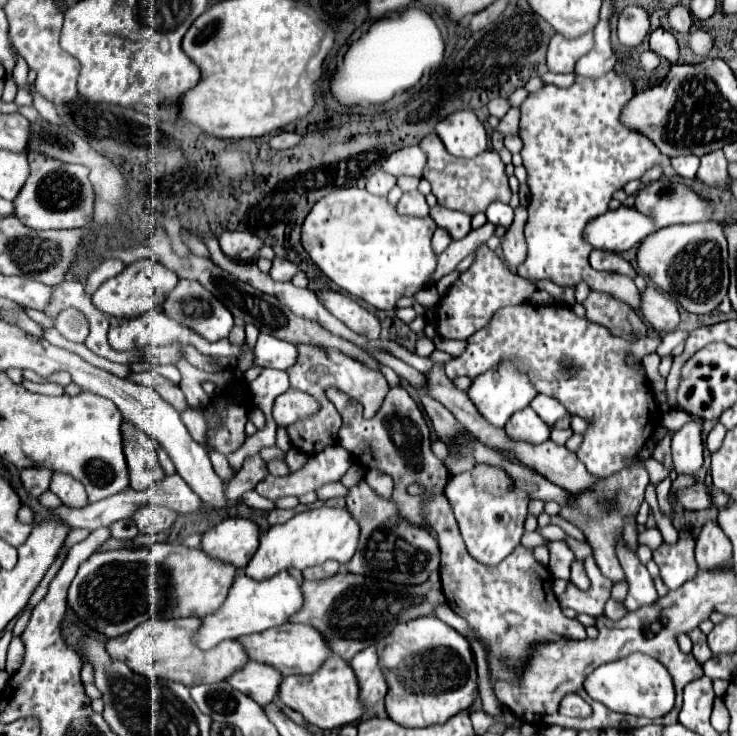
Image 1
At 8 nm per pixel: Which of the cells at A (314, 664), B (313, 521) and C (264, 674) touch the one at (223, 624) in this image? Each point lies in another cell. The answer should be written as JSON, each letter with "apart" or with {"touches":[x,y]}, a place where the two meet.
{"A":{"touches":[264,630]},"B":{"touches":[263,579]},"C":"apart"}

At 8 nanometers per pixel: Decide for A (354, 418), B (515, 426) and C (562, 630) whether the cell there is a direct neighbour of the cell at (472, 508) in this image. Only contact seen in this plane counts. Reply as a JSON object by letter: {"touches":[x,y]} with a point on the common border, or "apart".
{"A":{"touches":[445,483]},"B":"apart","C":{"touches":[464,540]}}

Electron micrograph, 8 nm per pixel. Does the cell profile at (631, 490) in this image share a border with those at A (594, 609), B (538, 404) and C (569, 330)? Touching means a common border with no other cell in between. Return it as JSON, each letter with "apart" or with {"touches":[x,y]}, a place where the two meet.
{"A":{"touches":[600,570]},"B":"apart","C":{"touches":[617,471]}}

